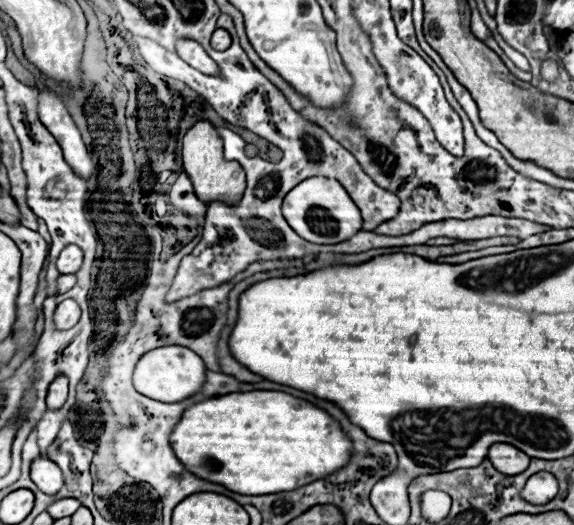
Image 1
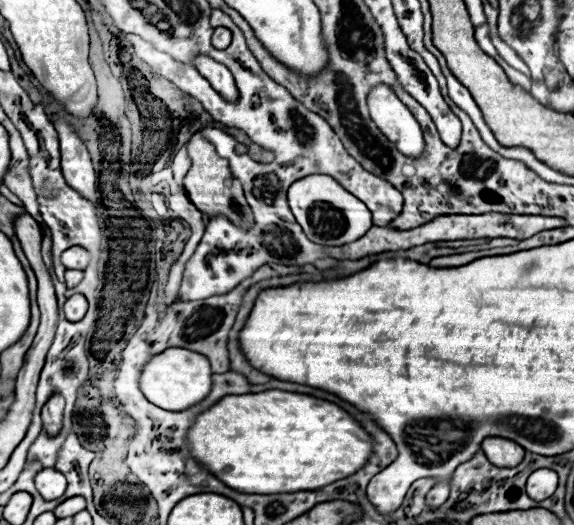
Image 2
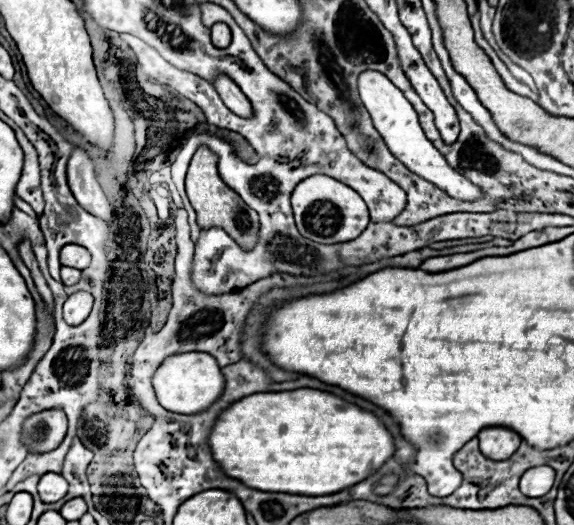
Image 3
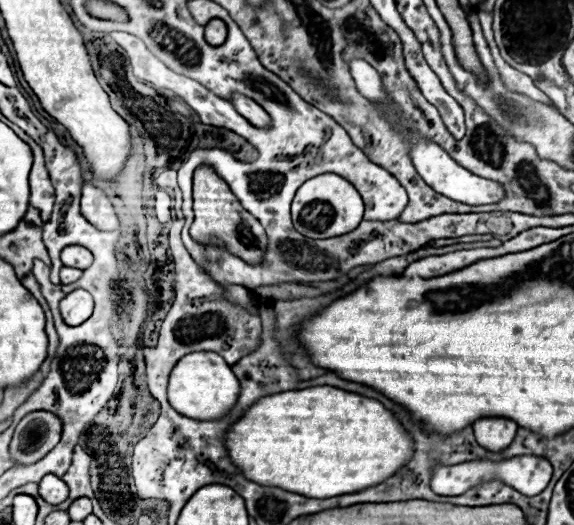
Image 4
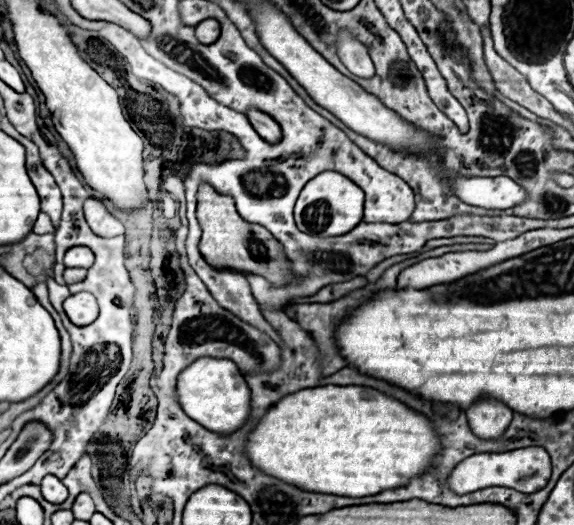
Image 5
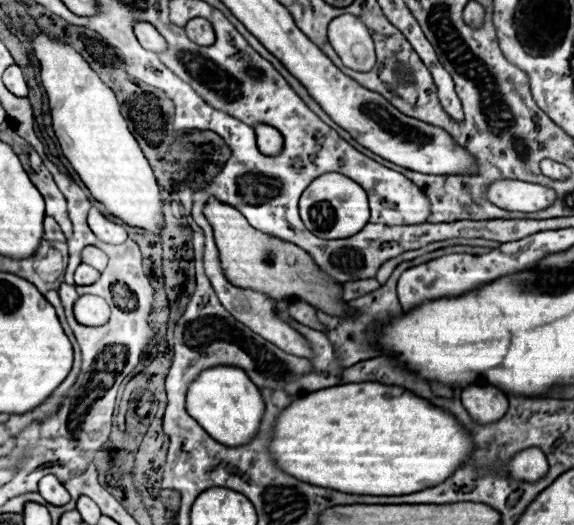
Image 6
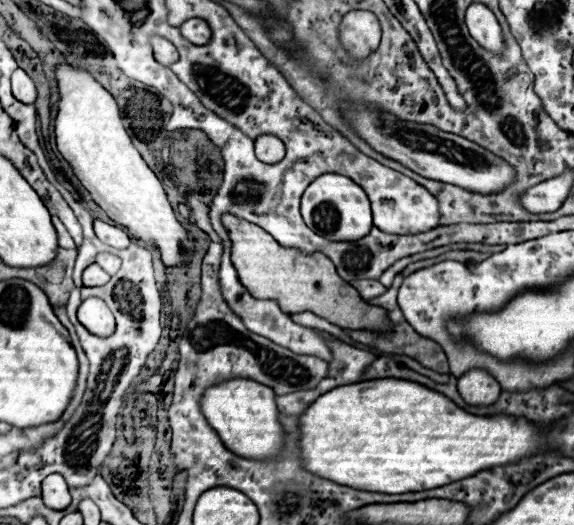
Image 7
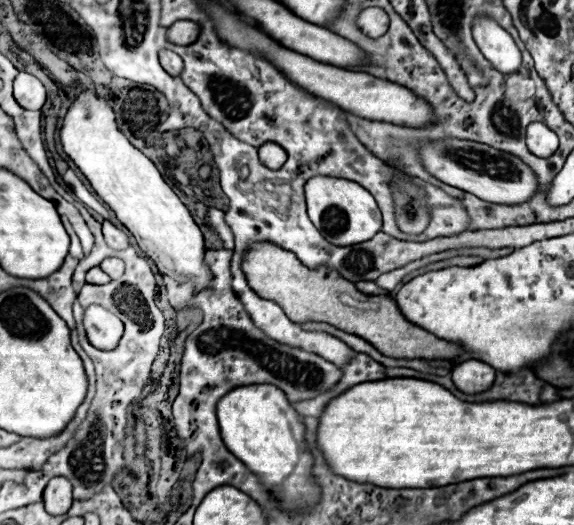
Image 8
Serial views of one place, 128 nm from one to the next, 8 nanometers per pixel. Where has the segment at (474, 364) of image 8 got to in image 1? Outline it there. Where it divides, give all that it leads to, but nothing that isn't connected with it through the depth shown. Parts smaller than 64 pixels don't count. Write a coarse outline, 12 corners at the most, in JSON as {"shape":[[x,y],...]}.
{"shape":[[494,444],[488,460],[498,472],[522,474],[530,458],[510,444]]}

